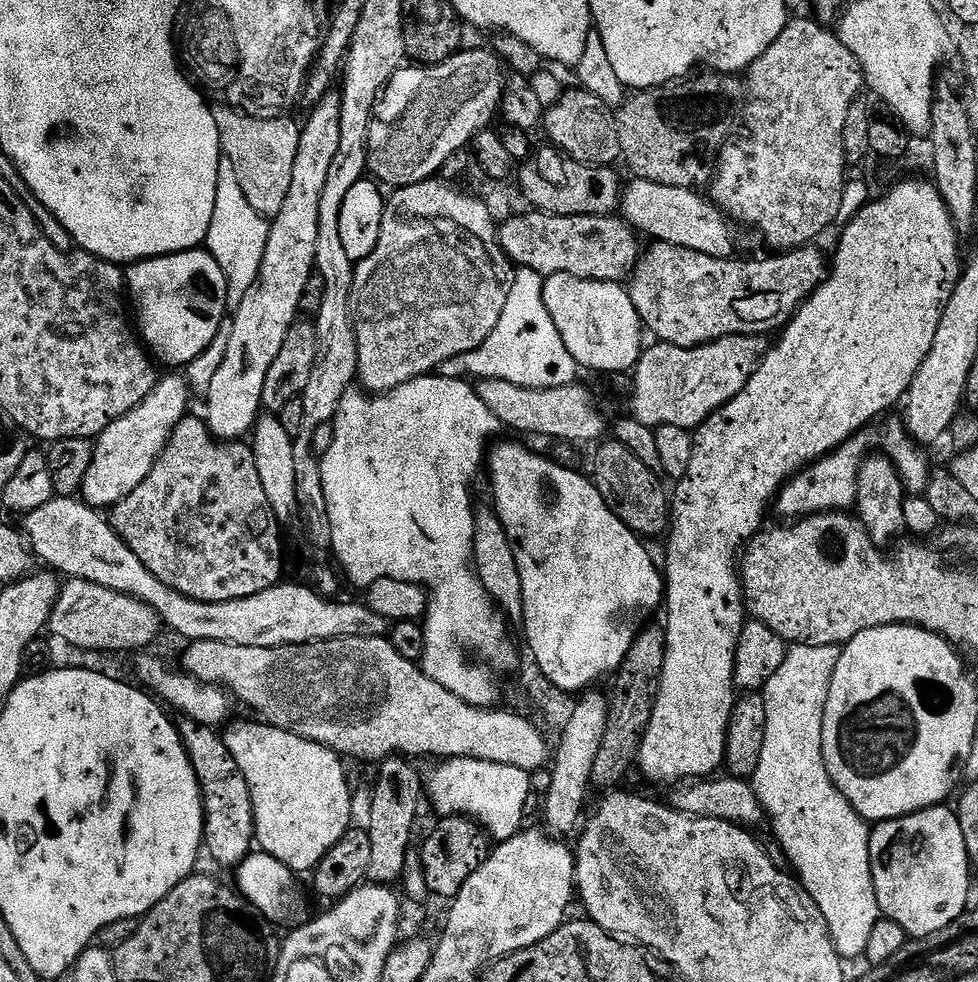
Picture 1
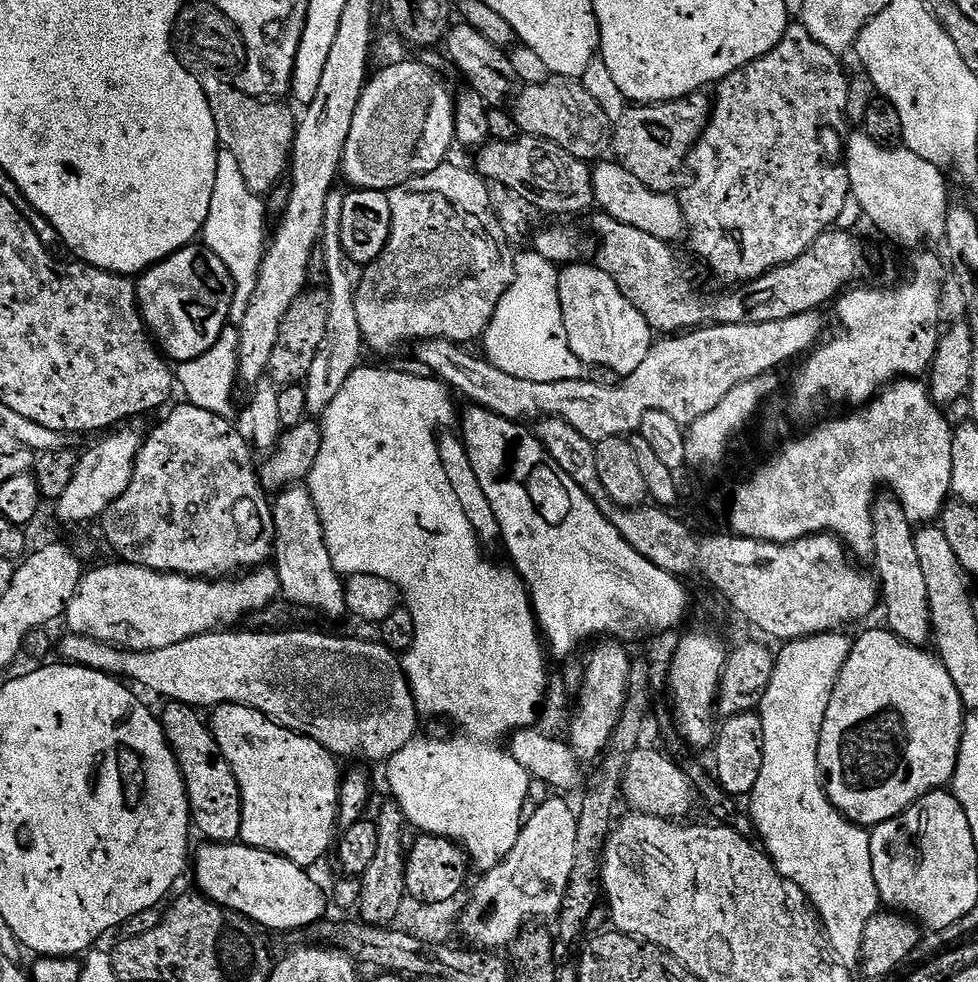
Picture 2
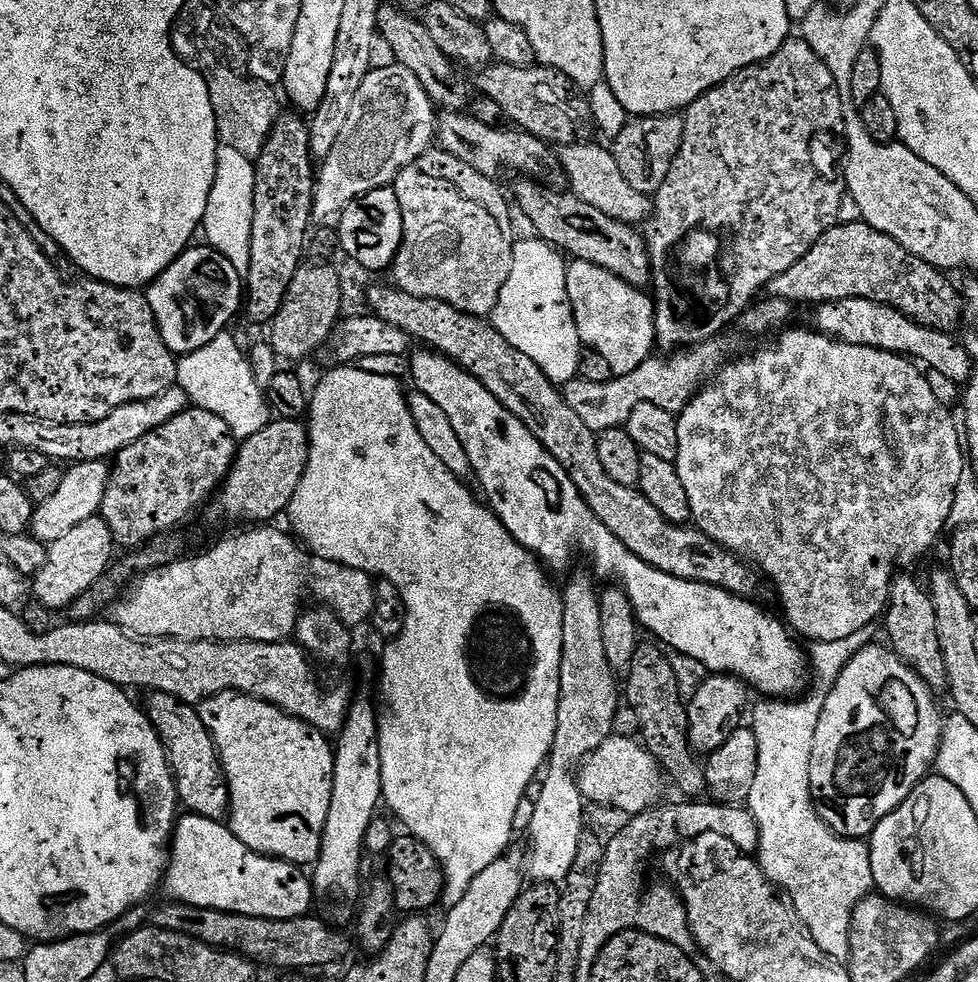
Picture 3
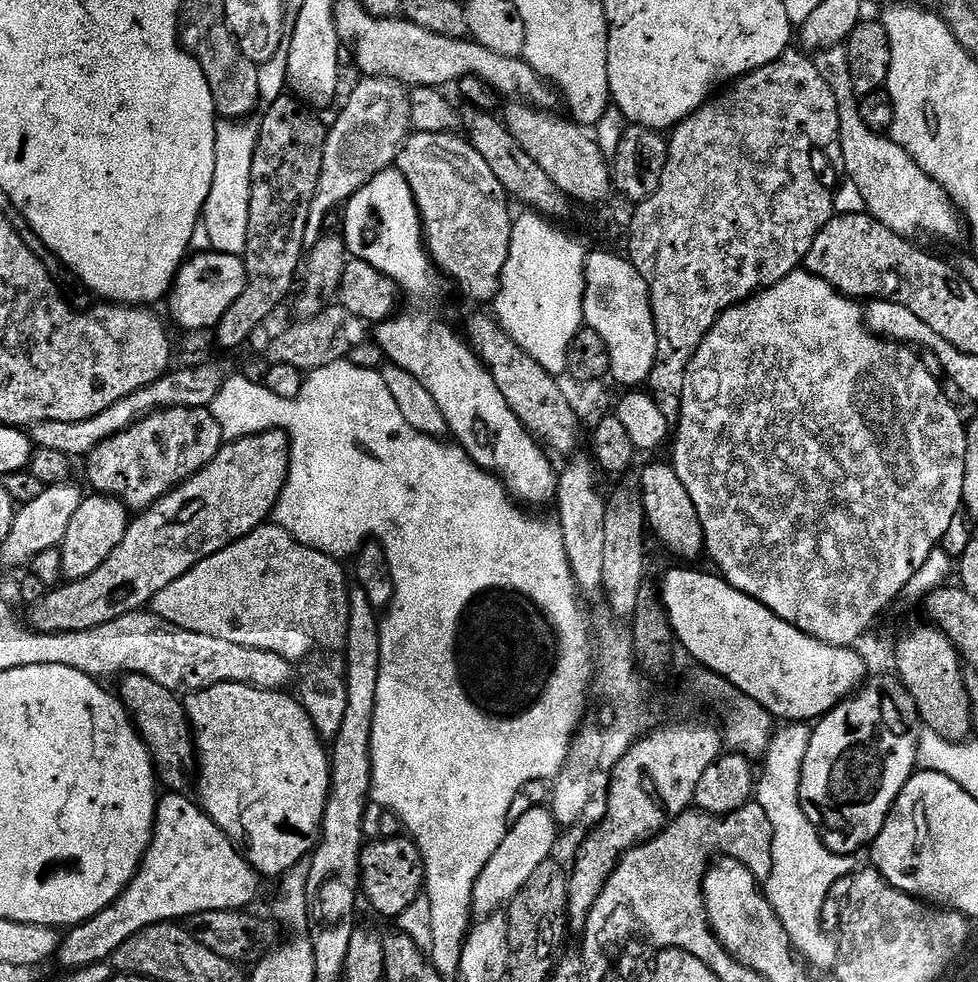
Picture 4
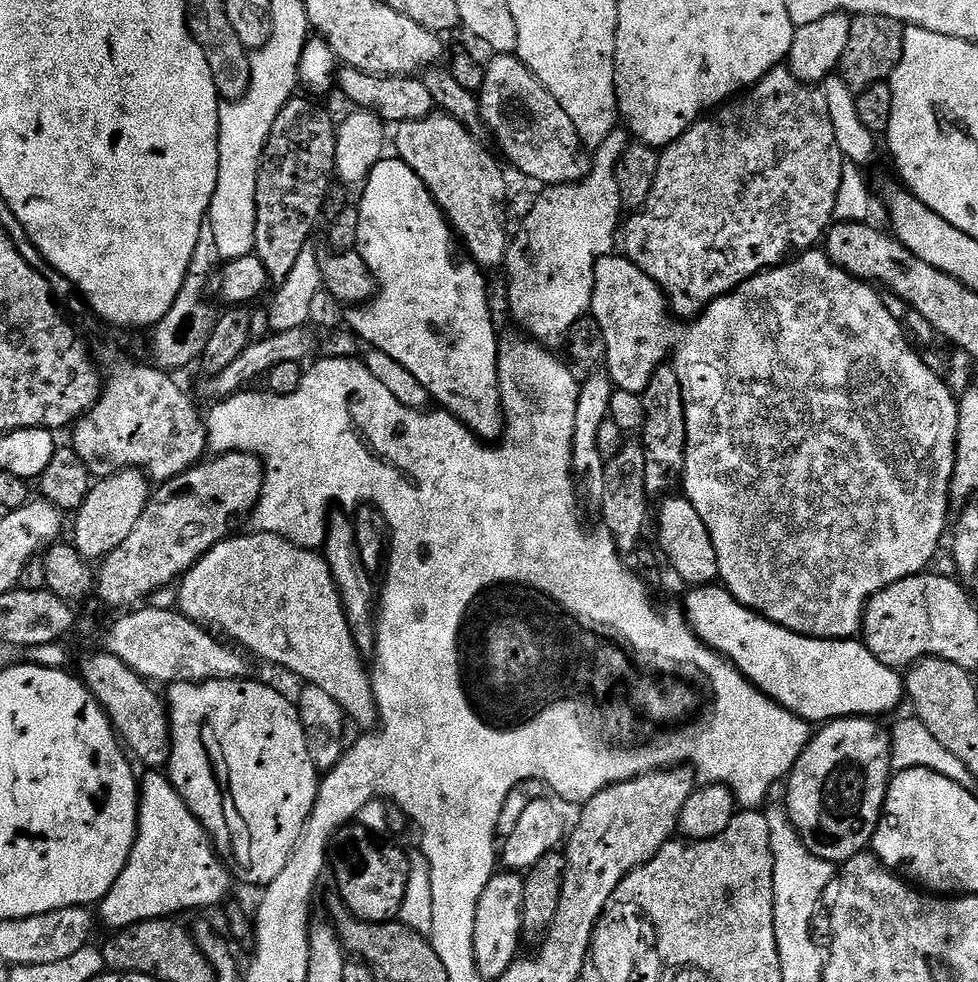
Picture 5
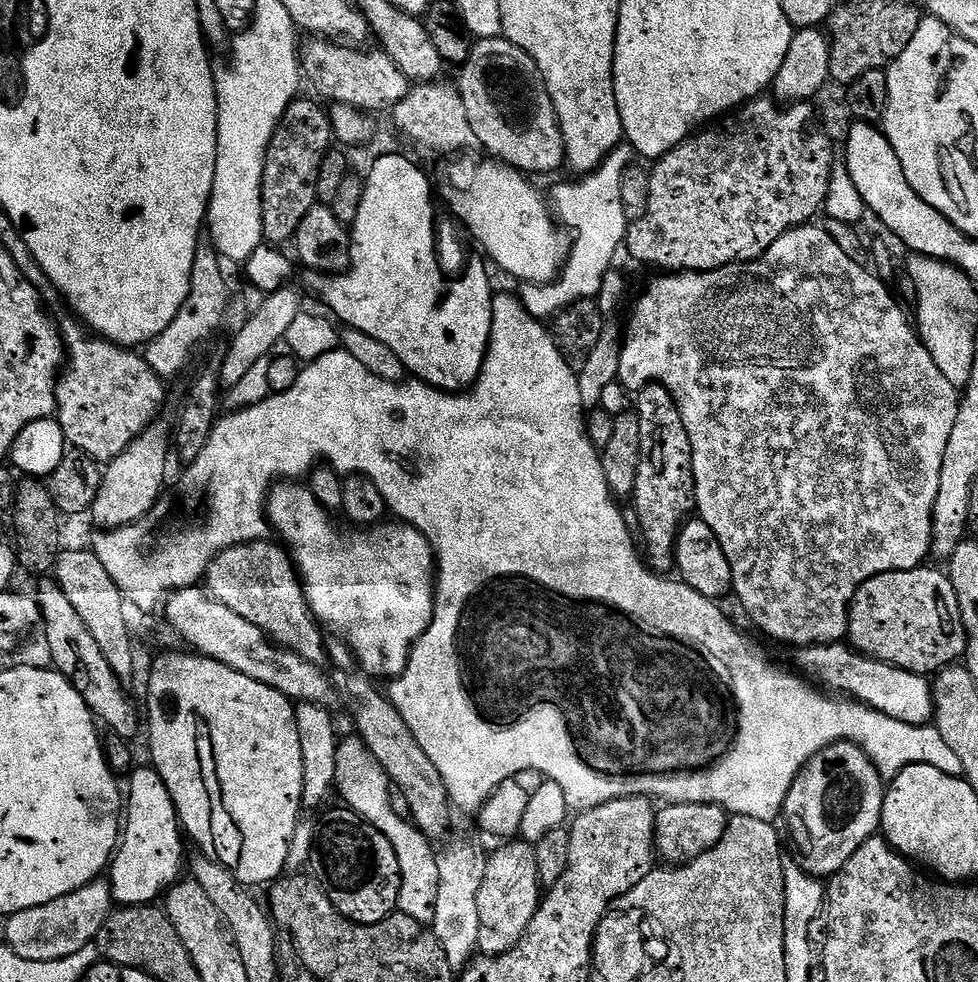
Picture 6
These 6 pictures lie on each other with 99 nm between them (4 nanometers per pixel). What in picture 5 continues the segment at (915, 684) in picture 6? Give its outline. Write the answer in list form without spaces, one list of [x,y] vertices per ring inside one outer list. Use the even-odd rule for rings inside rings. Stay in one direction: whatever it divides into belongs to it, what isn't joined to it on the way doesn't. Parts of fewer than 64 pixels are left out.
[[[696,590],[692,596],[692,601],[686,607],[687,615],[690,617],[693,632],[697,633],[701,640],[705,641],[710,648],[716,649],[725,660],[728,660],[735,668],[748,679],[759,692],[771,696],[776,704],[780,704],[783,708],[790,710],[796,716],[800,716],[803,720],[807,720],[810,724],[825,724],[833,720],[844,719],[846,717],[857,715],[858,710],[868,710],[864,708],[896,708],[901,700],[906,696],[906,682],[903,675],[895,668],[890,668],[882,662],[878,662],[874,654],[870,654],[870,650],[863,647],[861,641],[856,638],[846,640],[813,640],[805,638],[797,632],[787,632],[782,626],[771,624],[770,621],[762,615],[752,611],[750,608],[741,608],[738,601],[733,600],[727,590],[719,590],[720,592],[712,592],[716,590]]]

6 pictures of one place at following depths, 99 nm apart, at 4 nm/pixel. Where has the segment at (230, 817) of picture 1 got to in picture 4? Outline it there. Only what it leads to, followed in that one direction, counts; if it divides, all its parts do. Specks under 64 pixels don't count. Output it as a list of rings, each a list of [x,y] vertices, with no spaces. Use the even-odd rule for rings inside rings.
[[[128,674],[119,681],[120,689],[118,695],[124,704],[124,709],[128,711],[129,718],[136,725],[144,740],[144,745],[148,748],[148,753],[152,755],[152,763],[156,769],[156,775],[161,785],[165,784],[168,792],[187,793],[188,787],[193,787],[194,777],[198,772],[198,761],[196,758],[196,742],[192,739],[192,726],[188,723],[188,710],[185,701],[177,693],[172,692],[166,686],[158,686],[154,678],[146,678],[142,674]]]

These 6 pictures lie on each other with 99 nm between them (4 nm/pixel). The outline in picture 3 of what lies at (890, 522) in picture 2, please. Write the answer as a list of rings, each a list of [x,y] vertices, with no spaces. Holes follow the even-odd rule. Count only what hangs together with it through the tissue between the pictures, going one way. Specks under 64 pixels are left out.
[[[897,575],[892,581],[892,594],[888,598],[883,627],[888,632],[887,643],[893,652],[915,670],[933,690],[948,687],[946,678],[946,658],[942,658],[942,645],[938,642],[938,617],[934,614],[934,602],[925,585],[912,576]]]

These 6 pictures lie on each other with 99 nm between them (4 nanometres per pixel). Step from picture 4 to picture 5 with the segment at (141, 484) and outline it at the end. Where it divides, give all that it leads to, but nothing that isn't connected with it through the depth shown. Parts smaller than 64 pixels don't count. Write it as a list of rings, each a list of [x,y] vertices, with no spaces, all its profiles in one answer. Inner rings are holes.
[[[104,340],[94,348],[94,359],[106,373],[96,405],[84,413],[71,429],[70,447],[77,452],[93,477],[112,476],[127,468],[139,468],[149,481],[172,480],[205,459],[208,452],[208,426],[196,404],[171,380],[169,373],[151,363],[139,364],[120,353],[120,348]]]

